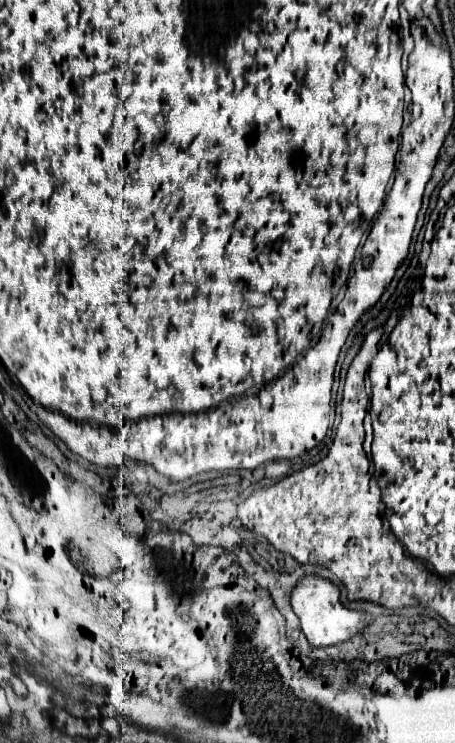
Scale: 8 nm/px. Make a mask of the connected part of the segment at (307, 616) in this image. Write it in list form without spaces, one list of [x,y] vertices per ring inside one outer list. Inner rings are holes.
[[[304,577],[298,581],[298,585],[292,589],[292,609],[298,615],[302,633],[312,647],[330,647],[350,641],[352,637],[362,635],[370,627],[368,615],[362,611],[346,609],[340,603],[340,591],[328,579],[320,577]]]

